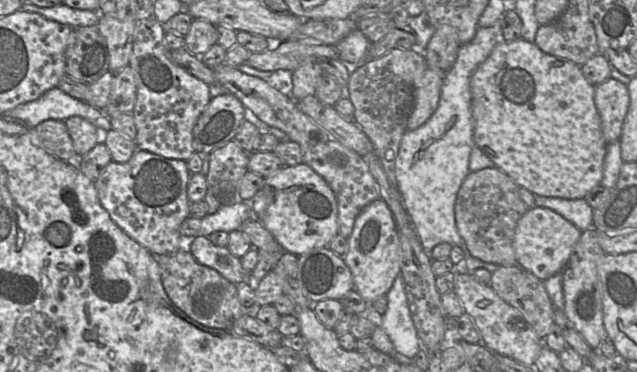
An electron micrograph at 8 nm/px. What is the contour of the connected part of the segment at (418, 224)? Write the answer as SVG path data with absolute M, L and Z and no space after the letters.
M500 20L491 27L478 27L474 38L460 45L455 63L444 77L437 109L423 125L404 133L395 161L397 188L424 251L430 253L440 243L458 246L464 251L470 273L482 267L493 273L499 267L470 254L456 227L455 203L461 184L470 173L469 159L475 145L470 79L475 69L502 40L501 32Z

